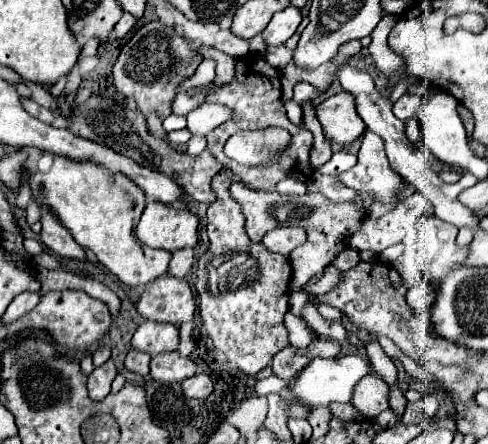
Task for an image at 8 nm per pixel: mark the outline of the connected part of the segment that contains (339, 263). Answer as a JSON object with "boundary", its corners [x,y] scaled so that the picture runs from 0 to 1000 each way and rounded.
{"boundary":[[[707,561],[707,570],[695,570],[695,579],[686,579],[678,588],[678,601],[691,601],[695,610],[711,610],[711,606],[727,601],[732,592],[736,592],[736,565]]]}

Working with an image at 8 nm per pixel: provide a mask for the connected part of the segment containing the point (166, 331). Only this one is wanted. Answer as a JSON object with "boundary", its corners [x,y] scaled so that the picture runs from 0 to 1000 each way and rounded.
{"boundary":[[[297,723],[281,736],[268,764],[268,782],[305,800],[326,800],[338,791],[359,791],[367,777],[367,745],[346,727]]]}

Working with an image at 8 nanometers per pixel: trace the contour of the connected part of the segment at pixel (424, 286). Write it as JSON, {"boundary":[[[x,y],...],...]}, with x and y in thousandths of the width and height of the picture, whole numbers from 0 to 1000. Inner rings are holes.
{"boundary":[[[863,637],[846,651],[834,655],[834,682],[838,691],[850,691],[850,696],[863,696],[867,705],[879,700],[879,691],[887,687],[891,678],[891,651],[879,642],[879,637]]]}

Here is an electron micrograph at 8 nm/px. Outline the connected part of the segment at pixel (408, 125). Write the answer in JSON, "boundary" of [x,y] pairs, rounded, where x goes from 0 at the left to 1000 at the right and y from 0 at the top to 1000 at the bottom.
{"boundary":[[[842,264],[842,268],[830,273],[830,300],[834,300],[834,313],[846,318],[846,322],[859,318],[859,309],[867,304],[863,291],[859,291],[859,273],[850,273],[850,264]]]}

